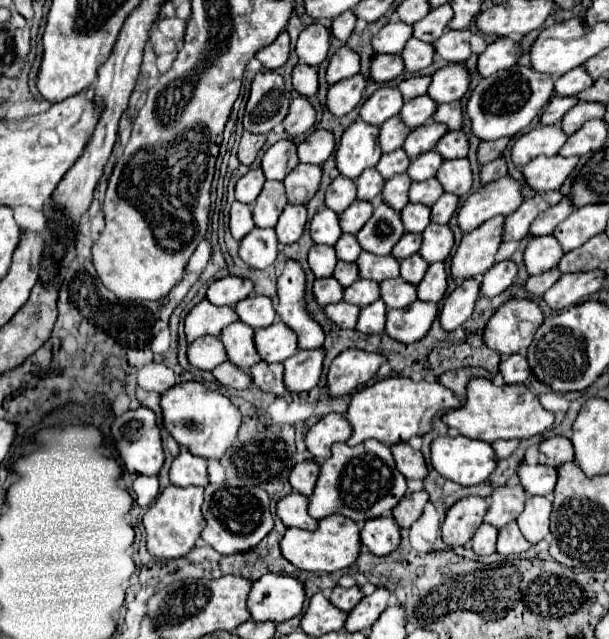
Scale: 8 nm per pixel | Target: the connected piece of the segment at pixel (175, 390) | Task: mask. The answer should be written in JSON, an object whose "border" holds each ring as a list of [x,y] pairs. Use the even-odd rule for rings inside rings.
{"border":[[[184,381],[172,385],[168,391],[164,391],[164,395],[160,395],[160,407],[164,427],[174,437],[174,441],[180,445],[188,445],[190,453],[204,459],[220,459],[234,441],[240,427],[238,407],[226,395],[198,381]]]}

